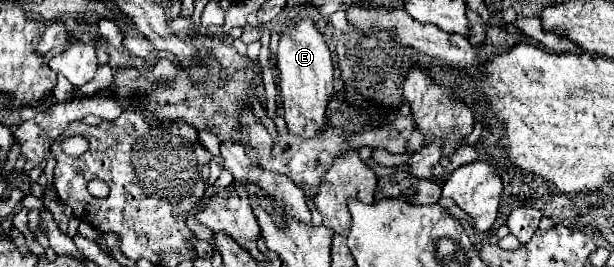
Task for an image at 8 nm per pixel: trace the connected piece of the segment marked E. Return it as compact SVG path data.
M303 18L299 24L293 24L291 32L285 32L279 42L277 50L277 68L281 72L281 98L283 98L283 118L287 122L287 128L291 134L301 138L315 138L321 136L327 130L327 104L333 98L333 64L331 64L331 52L321 36L321 32L315 28L313 20Z

